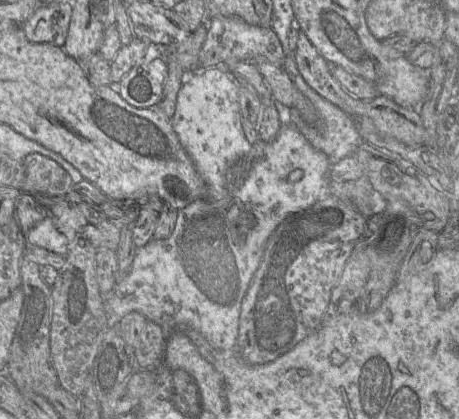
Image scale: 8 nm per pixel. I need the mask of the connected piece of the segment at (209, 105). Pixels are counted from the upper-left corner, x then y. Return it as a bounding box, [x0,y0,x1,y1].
[104,66,331,351]

